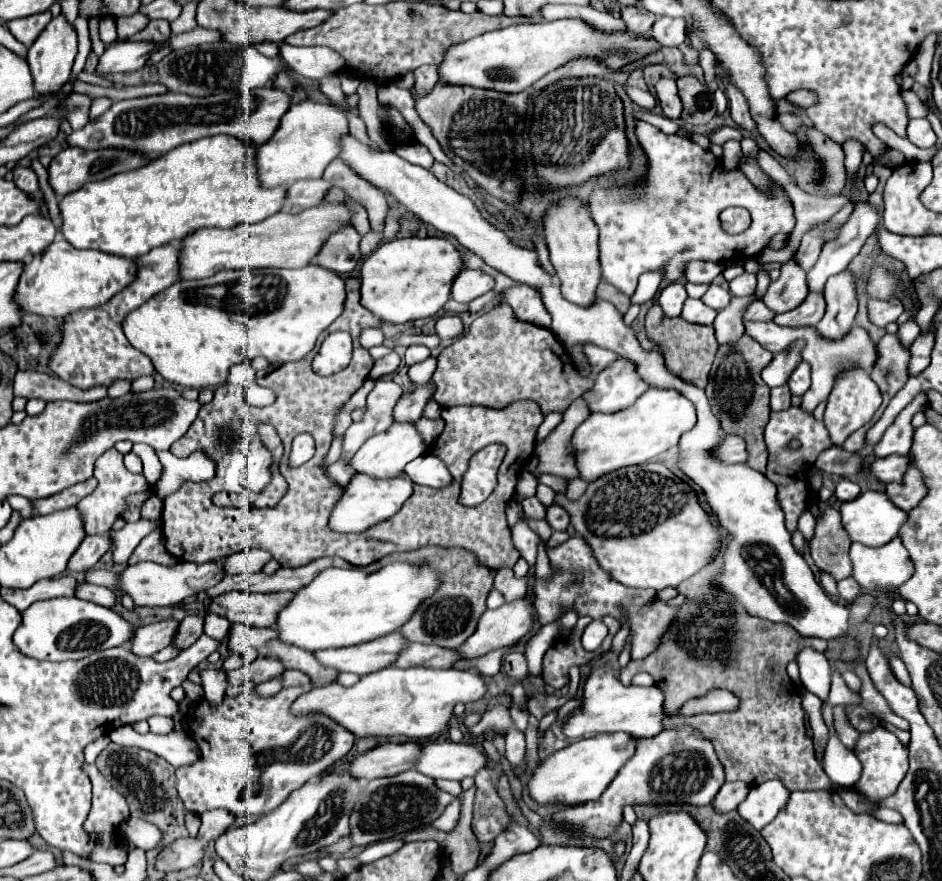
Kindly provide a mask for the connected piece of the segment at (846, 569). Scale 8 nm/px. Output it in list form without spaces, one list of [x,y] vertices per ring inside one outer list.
[[[824,508],[822,516],[816,520],[816,536],[810,542],[810,554],[816,566],[822,572],[830,572],[836,580],[852,574],[852,562],[848,558],[850,542],[838,510]]]

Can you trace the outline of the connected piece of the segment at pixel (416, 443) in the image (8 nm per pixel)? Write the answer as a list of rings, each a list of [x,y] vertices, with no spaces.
[[[394,422],[386,432],[376,434],[364,442],[364,446],[354,454],[352,466],[356,472],[364,472],[374,478],[394,478],[404,472],[404,466],[408,462],[426,454],[426,450],[428,450],[428,444],[424,442],[414,422]]]

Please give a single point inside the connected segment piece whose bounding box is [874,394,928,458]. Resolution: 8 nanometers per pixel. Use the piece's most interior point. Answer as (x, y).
(897, 439)

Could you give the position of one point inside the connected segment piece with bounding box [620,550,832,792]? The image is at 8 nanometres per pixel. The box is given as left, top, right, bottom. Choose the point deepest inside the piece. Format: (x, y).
(714, 643)

